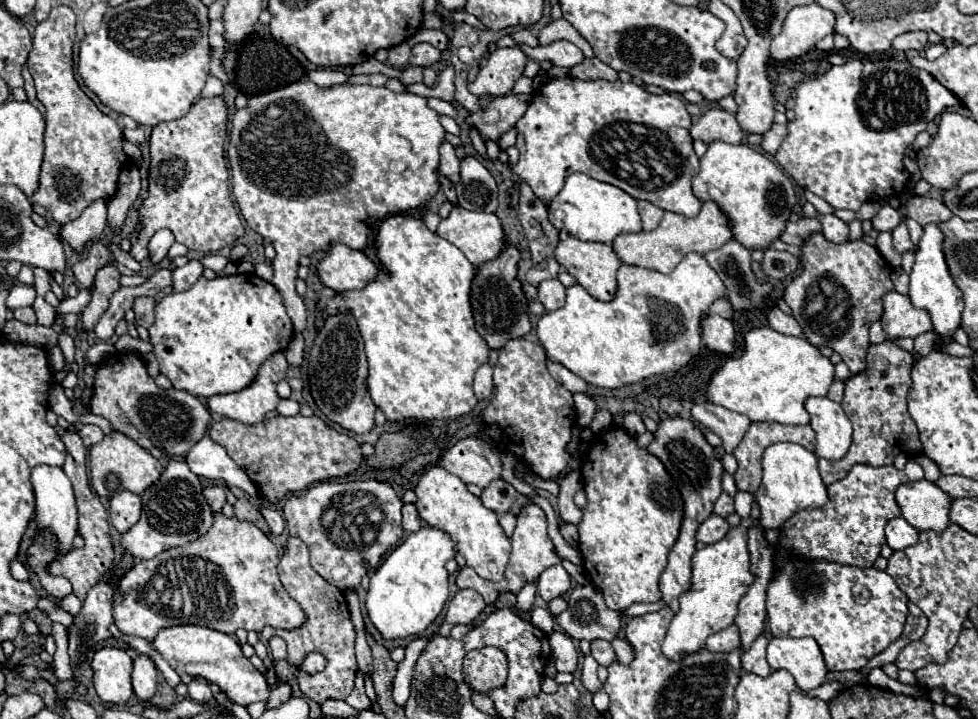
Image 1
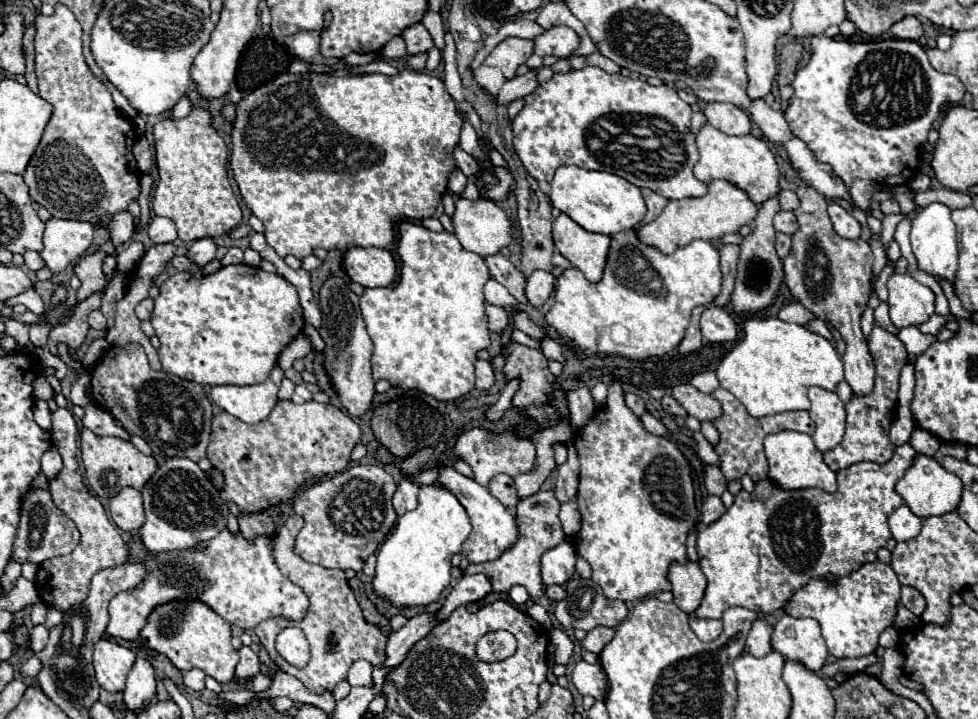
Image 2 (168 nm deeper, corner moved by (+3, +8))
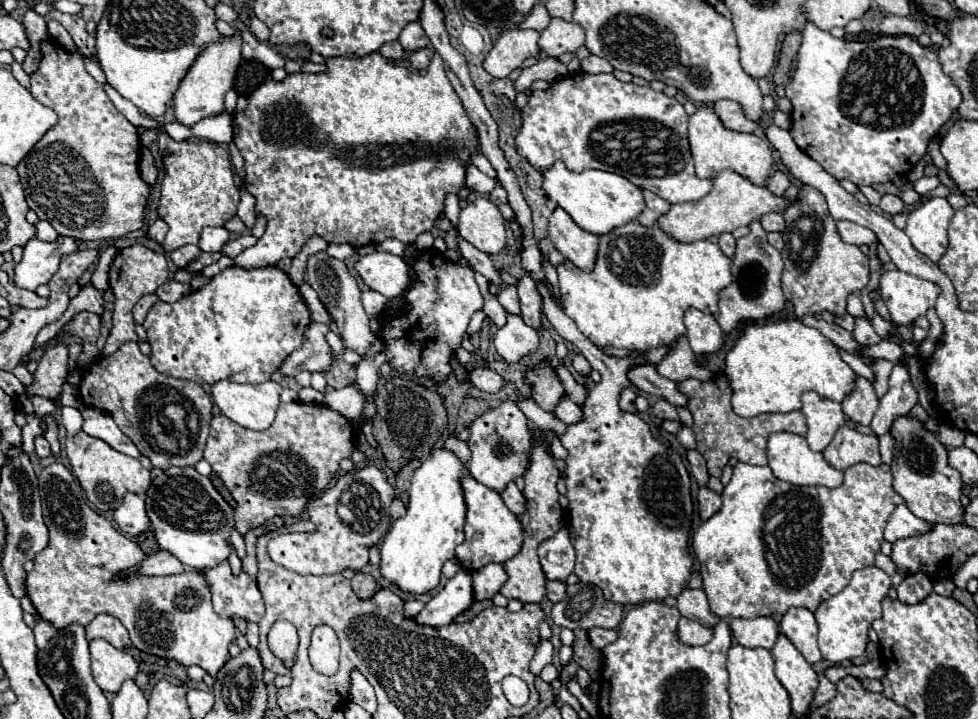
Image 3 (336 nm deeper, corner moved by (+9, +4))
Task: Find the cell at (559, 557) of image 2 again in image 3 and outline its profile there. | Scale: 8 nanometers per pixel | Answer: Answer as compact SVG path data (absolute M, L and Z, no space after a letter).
M562 527L554 537L546 539L538 547L538 557L548 579L566 581L566 577L574 571L574 561L576 561L576 551L570 543L568 529Z

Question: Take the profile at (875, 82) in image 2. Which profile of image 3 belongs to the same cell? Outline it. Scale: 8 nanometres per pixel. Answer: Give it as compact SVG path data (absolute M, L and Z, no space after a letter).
M808 21L802 31L798 69L786 85L786 97L794 105L790 135L796 145L832 177L870 187L890 183L900 173L906 175L962 101L958 87L944 75L936 51L920 45L914 37L882 35L872 41L856 43L832 37L812 21Z

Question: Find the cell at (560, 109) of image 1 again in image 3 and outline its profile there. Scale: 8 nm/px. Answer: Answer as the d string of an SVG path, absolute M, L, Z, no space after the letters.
M578 73L550 83L546 91L532 91L528 105L522 109L522 129L516 137L516 149L536 169L544 171L562 159L570 171L602 169L612 171L634 185L656 193L668 203L698 201L712 189L712 179L700 179L694 173L694 161L688 145L688 115L684 107L664 93L634 83L622 83L612 73Z

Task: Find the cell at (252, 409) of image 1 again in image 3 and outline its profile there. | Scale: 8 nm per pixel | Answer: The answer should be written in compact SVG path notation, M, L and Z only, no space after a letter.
M218 381L212 385L212 399L218 409L234 423L252 431L264 431L276 417L280 391L282 387L276 381L258 385Z

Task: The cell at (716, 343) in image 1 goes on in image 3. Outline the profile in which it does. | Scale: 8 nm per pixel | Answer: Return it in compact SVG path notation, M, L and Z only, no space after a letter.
M688 309L686 317L684 317L684 325L688 329L686 337L696 355L714 353L722 347L724 333L722 333L720 325L716 323L714 315L702 313L698 309Z

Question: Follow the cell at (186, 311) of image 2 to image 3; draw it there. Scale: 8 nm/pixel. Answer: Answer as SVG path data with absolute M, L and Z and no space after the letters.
M228 267L210 279L202 289L182 297L176 303L158 301L144 321L148 343L152 345L152 365L170 377L190 379L214 385L222 379L236 383L264 383L282 365L282 361L304 343L304 331L310 325L310 309L306 307L298 287L278 267L242 269Z

